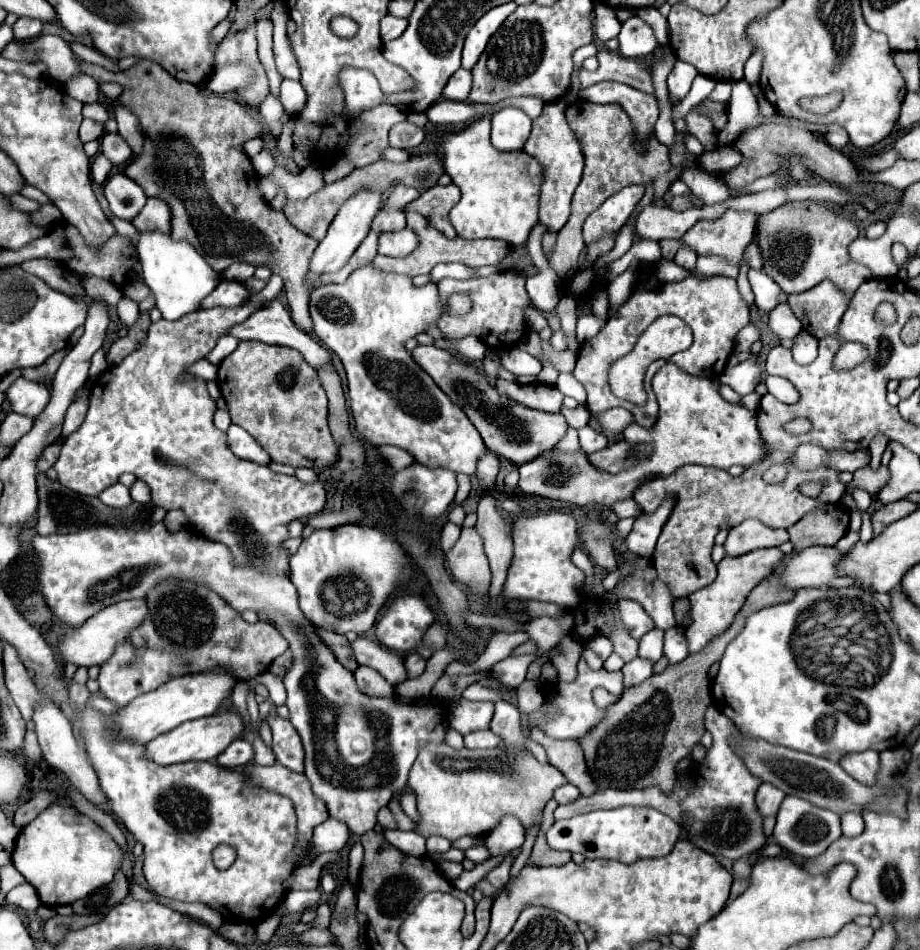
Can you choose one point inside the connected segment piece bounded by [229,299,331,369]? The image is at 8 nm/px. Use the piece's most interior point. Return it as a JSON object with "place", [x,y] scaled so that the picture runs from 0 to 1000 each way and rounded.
{"place":[296,341]}

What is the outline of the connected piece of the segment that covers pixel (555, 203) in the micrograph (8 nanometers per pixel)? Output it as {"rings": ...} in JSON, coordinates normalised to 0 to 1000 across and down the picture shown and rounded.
{"rings":[[[616,100],[616,102],[610,102],[608,106],[592,108],[588,121],[584,125],[579,125],[579,138],[571,151],[571,159],[577,165],[582,165],[592,178],[592,191],[588,195],[586,235],[599,245],[605,245],[614,237],[618,222],[621,222],[618,220],[621,205],[632,188],[632,174],[634,174],[632,153],[614,127],[614,115],[623,106],[627,106],[627,100]]]}

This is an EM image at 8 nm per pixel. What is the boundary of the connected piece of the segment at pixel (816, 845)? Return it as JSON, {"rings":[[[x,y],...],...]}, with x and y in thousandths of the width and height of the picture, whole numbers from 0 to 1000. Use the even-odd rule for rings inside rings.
{"rings":[[[855,837],[851,841],[847,856],[845,856],[840,885],[845,889],[849,889],[851,894],[855,894],[858,898],[871,900],[873,904],[886,902],[890,898],[895,898],[908,883],[912,883],[912,879],[914,879],[914,873],[912,873],[912,858],[910,856],[903,856],[901,852],[892,852],[888,847],[882,847],[864,837]]]}

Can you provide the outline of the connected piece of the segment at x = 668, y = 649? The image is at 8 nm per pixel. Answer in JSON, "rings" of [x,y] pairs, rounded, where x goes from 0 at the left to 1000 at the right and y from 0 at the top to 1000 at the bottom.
{"rings":[[[729,660],[723,664],[723,689],[727,698],[738,698],[749,689],[745,664],[740,660]]]}

